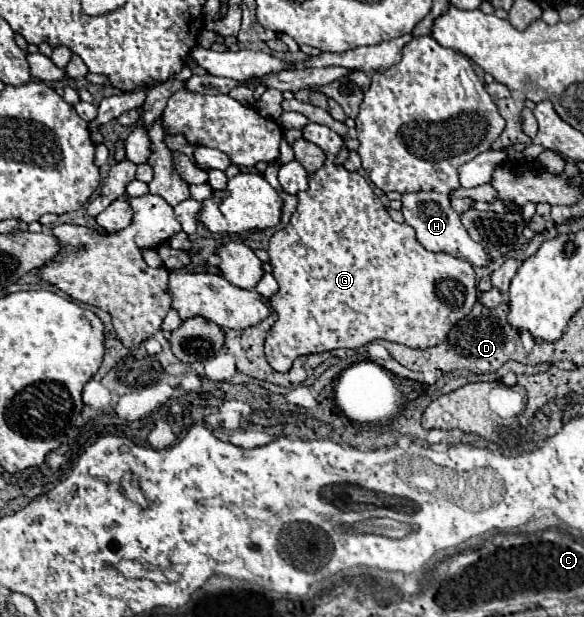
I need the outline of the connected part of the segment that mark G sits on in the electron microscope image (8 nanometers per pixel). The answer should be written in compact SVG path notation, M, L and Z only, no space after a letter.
M310 122L302 128L302 136L324 150L326 162L310 176L310 188L298 192L298 208L290 224L270 238L268 254L272 276L280 286L270 298L278 314L278 320L266 336L266 358L270 366L276 372L288 372L298 356L338 348L360 348L378 338L422 350L442 344L452 326L466 318L478 300L472 264L448 252L428 252L416 240L414 228L394 222L364 176L336 164L344 148L344 140L336 132Z

